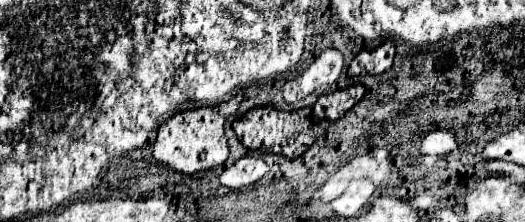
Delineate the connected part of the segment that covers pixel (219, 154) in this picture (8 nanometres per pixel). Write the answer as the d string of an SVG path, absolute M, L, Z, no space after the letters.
M198 107L176 113L158 127L158 137L152 153L156 161L162 161L164 165L188 175L222 165L224 159L228 157L224 115L220 115L216 107Z

